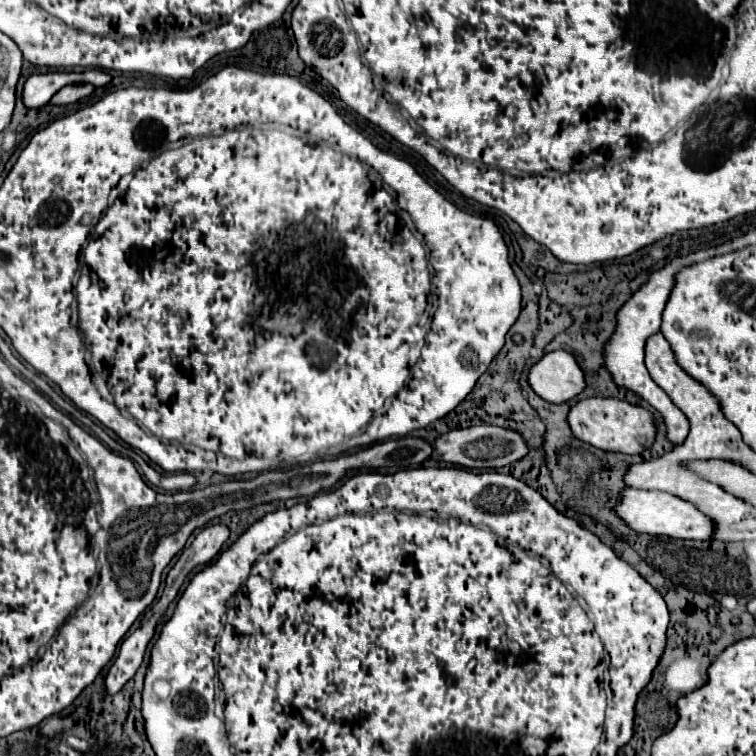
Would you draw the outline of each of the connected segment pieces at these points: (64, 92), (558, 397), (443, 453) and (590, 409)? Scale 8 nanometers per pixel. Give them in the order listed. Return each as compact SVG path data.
M88 83L66 85L64 89L60 89L60 91L50 99L50 103L52 103L52 105L68 105L68 103L74 103L74 101L90 95L92 91L94 91L94 87L88 85Z
M550 351L528 371L528 385L548 403L564 403L584 391L584 373L564 351Z
M490 425L452 429L452 431L436 437L430 443L432 443L430 459L446 461L446 463L466 467L466 469L498 469L498 467L504 467L504 465L510 465L510 463L522 459L528 453L524 439L516 431L502 429L502 427L490 427Z
M600 397L580 399L568 411L568 425L574 437L602 451L620 451L628 455L634 455L634 453L640 455L646 447L654 443L652 415L638 405L630 405L620 399L600 399Z

